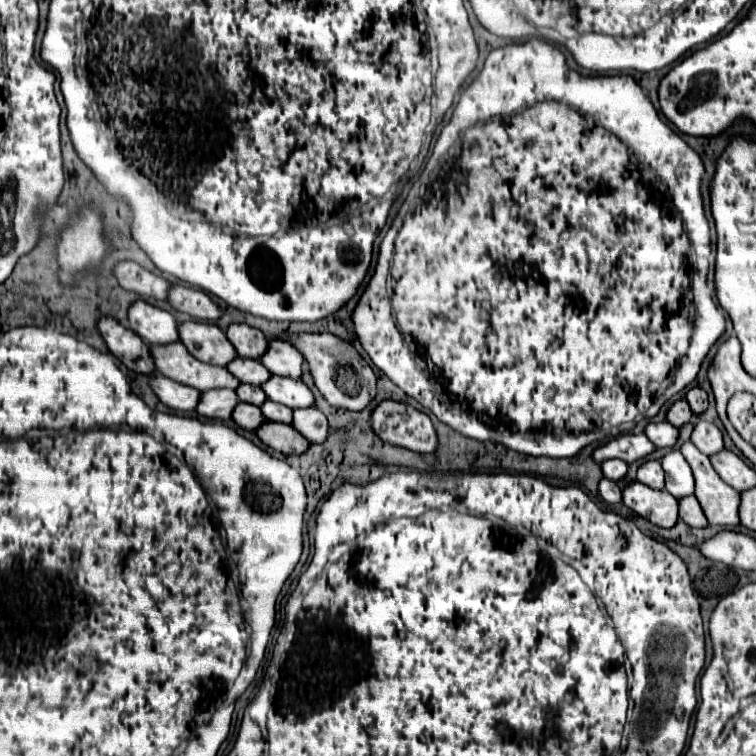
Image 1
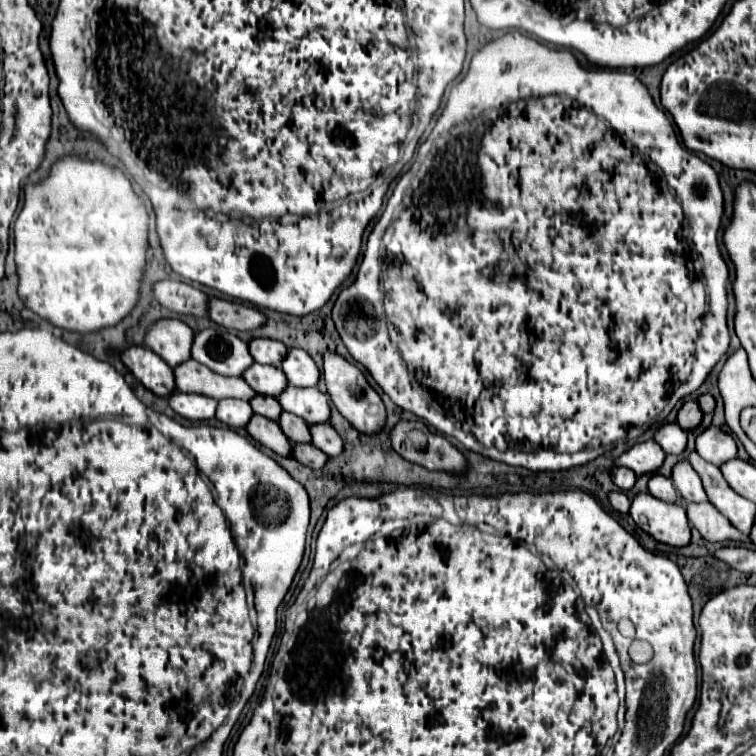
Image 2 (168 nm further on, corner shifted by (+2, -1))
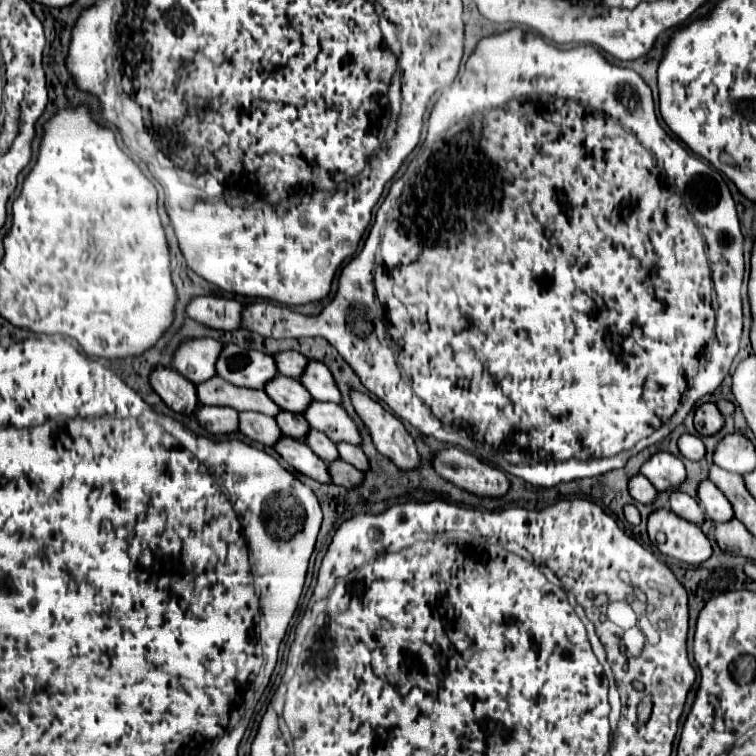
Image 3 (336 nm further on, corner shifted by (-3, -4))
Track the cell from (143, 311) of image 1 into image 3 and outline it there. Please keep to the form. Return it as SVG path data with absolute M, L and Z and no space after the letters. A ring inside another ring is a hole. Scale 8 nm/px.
M189 338L173 352L173 368L193 384L205 382L215 376L219 352L221 342L213 338Z

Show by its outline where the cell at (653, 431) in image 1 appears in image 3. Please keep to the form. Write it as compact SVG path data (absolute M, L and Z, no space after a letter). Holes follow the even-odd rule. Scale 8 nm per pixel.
M683 434L679 440L677 440L677 446L679 446L679 452L689 458L689 460L701 460L705 456L705 446L701 442L699 436L693 436L693 434Z

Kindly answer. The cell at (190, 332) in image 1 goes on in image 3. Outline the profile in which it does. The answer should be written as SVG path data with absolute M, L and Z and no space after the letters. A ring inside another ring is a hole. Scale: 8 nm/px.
M223 342L215 370L217 376L227 382L247 388L263 388L265 382L277 374L273 356L259 350L241 348L233 342Z

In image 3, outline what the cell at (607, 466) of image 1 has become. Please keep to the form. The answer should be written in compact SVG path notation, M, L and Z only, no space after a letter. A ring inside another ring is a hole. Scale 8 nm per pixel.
M637 474L629 480L629 494L641 504L651 504L657 496L657 490L653 488L653 484L645 476Z

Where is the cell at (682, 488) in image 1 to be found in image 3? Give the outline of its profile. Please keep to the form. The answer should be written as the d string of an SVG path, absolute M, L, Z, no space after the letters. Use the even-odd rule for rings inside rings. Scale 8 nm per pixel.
M711 480L699 482L697 496L699 496L699 504L703 506L707 518L711 518L713 522L727 522L733 518L733 508L731 508L729 500L723 496L723 492Z

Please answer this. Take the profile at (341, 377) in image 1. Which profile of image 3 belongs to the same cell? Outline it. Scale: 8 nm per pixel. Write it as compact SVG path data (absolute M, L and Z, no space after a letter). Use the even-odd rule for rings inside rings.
M351 390L351 402L365 428L369 430L375 448L393 460L401 470L411 470L419 462L419 454L411 434L405 430L403 422L387 412L377 400L365 396L363 392Z

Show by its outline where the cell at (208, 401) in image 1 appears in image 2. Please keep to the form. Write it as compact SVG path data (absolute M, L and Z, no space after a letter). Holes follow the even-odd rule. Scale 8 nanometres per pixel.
M222 399L218 401L218 411L216 411L216 419L222 421L228 427L240 429L246 427L252 419L254 411L250 407L250 403L238 401L238 399Z

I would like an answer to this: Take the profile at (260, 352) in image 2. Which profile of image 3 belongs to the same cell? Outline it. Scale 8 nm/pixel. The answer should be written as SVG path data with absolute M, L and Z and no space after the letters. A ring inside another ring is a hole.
M291 350L281 352L281 354L275 354L273 358L277 362L279 374L293 376L293 378L299 378L301 372L305 370L305 364L307 364L307 358L303 354L297 354L297 352L291 352Z

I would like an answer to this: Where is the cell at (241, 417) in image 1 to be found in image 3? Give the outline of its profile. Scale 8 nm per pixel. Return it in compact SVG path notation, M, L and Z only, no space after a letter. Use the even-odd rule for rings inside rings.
M281 436L281 442L275 446L275 450L297 472L301 472L317 482L331 482L325 462L317 454L313 454L313 450L305 442L301 442L297 438Z

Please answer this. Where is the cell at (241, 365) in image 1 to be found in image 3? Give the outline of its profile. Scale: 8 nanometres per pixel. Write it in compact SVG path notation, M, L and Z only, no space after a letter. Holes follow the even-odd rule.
M277 374L277 378L273 378L269 386L265 386L265 392L269 394L269 398L273 398L273 402L277 402L277 406L289 412L303 412L307 404L313 400L297 378L281 374Z

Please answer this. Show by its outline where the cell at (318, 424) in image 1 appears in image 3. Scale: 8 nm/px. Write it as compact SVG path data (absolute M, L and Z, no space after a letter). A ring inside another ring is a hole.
M339 442L337 444L337 450L339 450L339 458L353 464L357 470L367 470L367 458L363 454L363 450L359 446L353 446L353 444L347 444L347 442Z

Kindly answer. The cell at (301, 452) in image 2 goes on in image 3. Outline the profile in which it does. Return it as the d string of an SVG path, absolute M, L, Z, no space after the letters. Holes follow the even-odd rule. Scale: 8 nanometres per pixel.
M337 460L337 462L327 464L327 470L329 470L329 474L331 474L333 484L345 486L345 488L357 486L357 484L361 484L361 480L363 480L363 472L357 470L357 468L353 468L351 464L347 464L347 462L343 462L343 460Z

